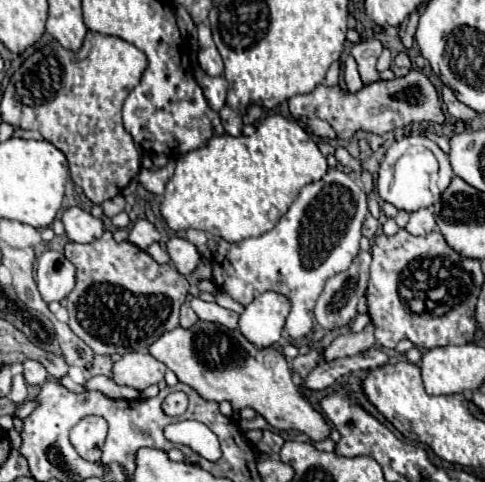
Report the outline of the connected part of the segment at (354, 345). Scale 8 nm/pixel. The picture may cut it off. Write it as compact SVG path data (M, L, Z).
M368 324L358 334L338 336L338 338L334 338L334 342L330 346L326 346L322 350L322 362L332 362L336 358L348 358L348 356L366 352L366 350L370 350L370 340L372 340L372 346L374 346L376 338L374 338L374 326L372 324Z

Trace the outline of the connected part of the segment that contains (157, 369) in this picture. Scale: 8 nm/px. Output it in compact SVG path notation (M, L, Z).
M130 352L124 354L112 366L112 380L120 386L130 386L136 390L144 390L152 384L164 380L166 366L146 352Z

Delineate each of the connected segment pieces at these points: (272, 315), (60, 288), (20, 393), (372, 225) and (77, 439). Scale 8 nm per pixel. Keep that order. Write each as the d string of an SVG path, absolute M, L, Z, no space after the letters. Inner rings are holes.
M264 292L256 296L240 314L240 332L258 350L274 346L290 312L290 300L278 292Z
M46 250L38 258L36 284L44 302L52 302L52 300L60 302L74 290L76 268L62 252Z
M16 376L16 378L12 380L12 390L10 390L8 398L10 398L12 402L16 402L16 404L22 404L22 402L26 400L26 382L24 382L22 376Z
M368 214L366 220L364 220L364 224L362 224L362 236L366 236L368 240L372 240L376 236L378 228L380 228L380 222Z
M86 416L70 430L70 442L84 460L100 462L106 432L108 432L106 420L102 420L100 416Z

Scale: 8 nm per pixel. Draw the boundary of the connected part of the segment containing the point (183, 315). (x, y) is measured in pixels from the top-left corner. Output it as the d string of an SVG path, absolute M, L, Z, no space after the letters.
M184 304L182 310L180 310L180 326L182 328L192 328L196 322L198 322L198 316L194 314L194 310L188 304Z

